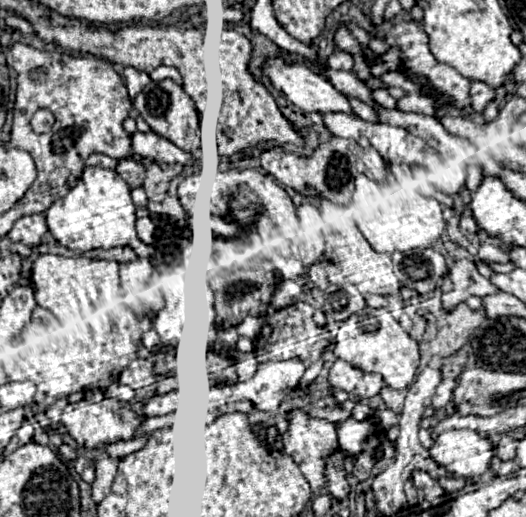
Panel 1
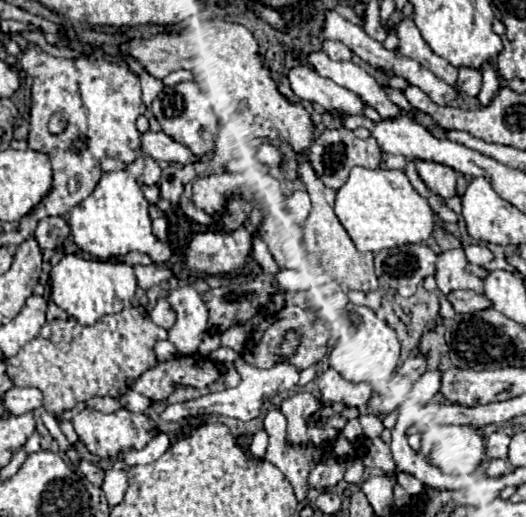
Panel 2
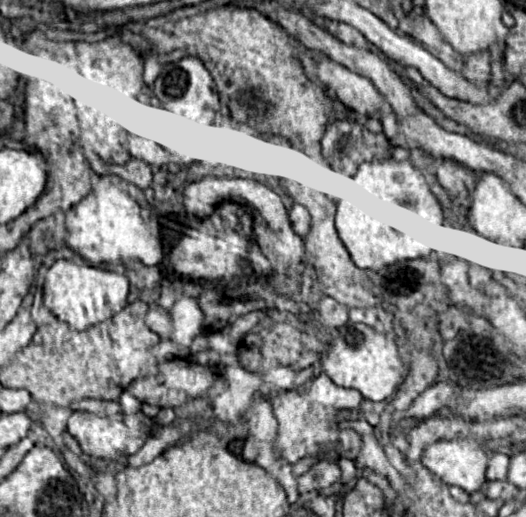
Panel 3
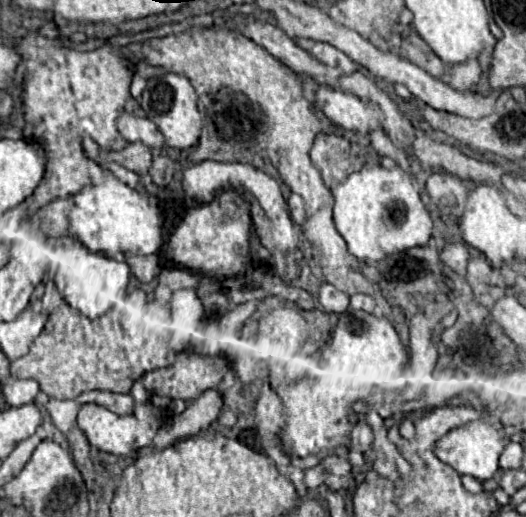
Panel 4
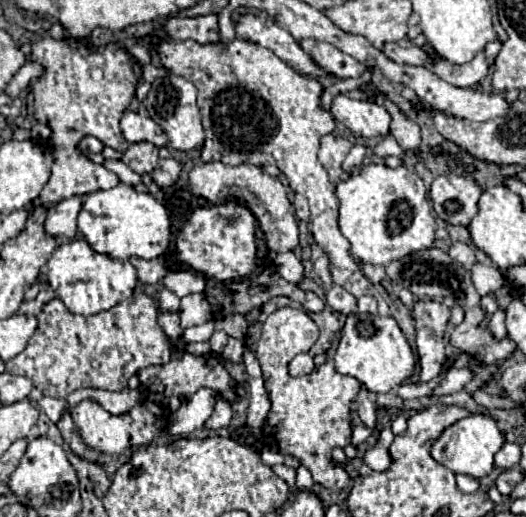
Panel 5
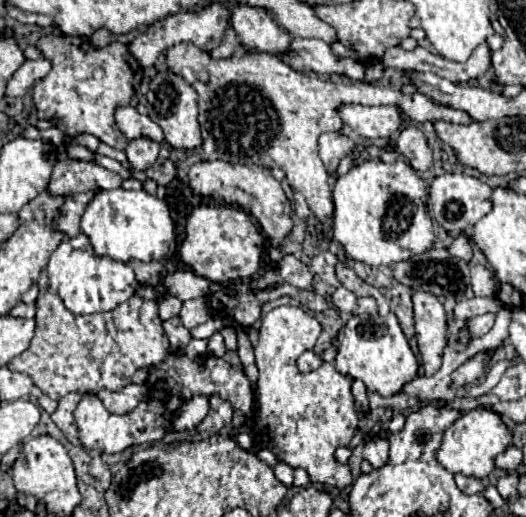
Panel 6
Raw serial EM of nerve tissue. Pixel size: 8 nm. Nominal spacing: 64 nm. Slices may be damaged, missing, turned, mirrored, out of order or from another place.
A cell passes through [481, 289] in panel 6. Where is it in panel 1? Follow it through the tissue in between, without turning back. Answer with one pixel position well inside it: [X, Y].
[488, 253]

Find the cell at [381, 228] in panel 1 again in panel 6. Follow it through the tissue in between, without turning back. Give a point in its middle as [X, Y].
[381, 212]

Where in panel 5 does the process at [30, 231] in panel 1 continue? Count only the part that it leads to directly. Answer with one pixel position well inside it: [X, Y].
[61, 223]

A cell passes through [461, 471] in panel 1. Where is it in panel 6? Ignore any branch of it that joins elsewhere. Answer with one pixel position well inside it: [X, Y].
[470, 448]

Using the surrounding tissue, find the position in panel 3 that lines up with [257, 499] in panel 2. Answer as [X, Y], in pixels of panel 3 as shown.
[248, 504]

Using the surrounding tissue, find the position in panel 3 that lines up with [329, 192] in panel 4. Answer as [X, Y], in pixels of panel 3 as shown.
[331, 202]

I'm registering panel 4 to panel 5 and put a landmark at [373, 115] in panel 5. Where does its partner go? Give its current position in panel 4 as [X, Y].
[367, 113]

